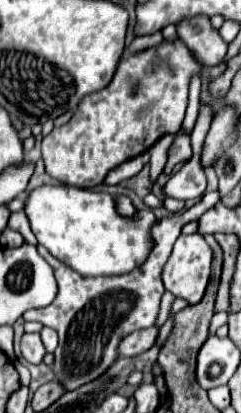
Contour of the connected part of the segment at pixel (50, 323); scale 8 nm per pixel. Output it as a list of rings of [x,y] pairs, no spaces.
[[[210,191],[192,209],[180,211],[166,219],[156,221],[154,251],[150,253],[150,259],[138,271],[132,271],[130,275],[86,279],[78,275],[76,271],[70,271],[64,263],[58,263],[58,259],[54,259],[50,251],[38,245],[38,253],[54,269],[54,275],[58,281],[58,295],[48,307],[30,309],[22,317],[24,321],[40,321],[42,325],[58,331],[60,345],[54,351],[54,357],[56,357],[54,375],[66,389],[78,389],[80,385],[94,381],[116,359],[116,347],[122,337],[138,329],[148,329],[156,323],[158,311],[160,311],[160,299],[162,299],[162,267],[166,265],[166,259],[172,253],[174,241],[178,239],[182,225],[204,215],[212,205],[216,205],[216,201],[220,201],[220,193]]]

